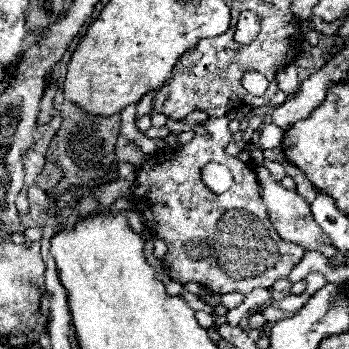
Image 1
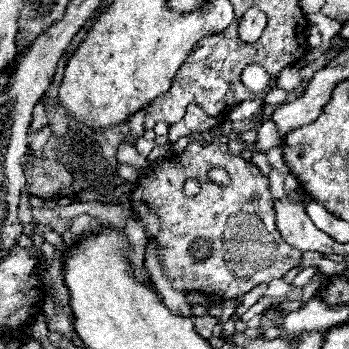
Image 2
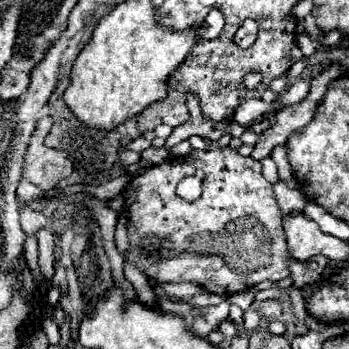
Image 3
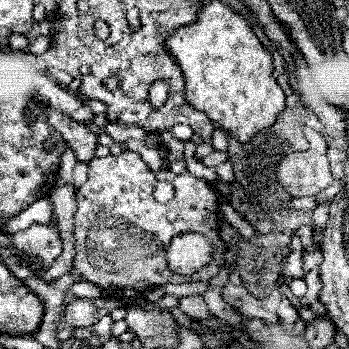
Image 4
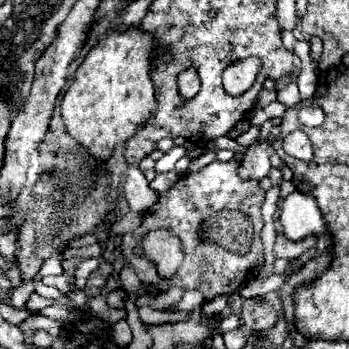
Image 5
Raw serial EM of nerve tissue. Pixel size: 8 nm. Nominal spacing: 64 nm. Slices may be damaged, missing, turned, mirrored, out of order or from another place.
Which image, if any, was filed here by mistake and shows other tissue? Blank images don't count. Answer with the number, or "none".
none

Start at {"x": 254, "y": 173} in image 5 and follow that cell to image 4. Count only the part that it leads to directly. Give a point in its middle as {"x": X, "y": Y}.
{"x": 76, "y": 136}

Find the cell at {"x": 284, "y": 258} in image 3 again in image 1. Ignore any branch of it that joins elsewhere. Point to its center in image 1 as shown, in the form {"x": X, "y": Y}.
{"x": 226, "y": 242}

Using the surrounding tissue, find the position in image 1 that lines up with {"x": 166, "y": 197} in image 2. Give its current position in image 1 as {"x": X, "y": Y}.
{"x": 162, "y": 196}

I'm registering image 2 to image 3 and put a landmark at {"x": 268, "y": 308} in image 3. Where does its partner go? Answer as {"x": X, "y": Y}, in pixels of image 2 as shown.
{"x": 269, "y": 308}

